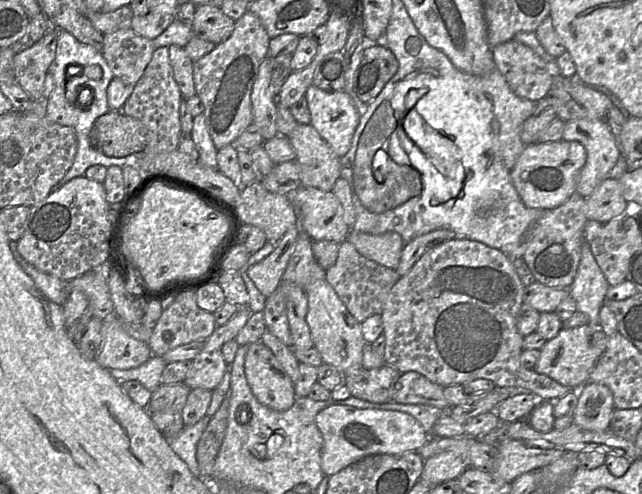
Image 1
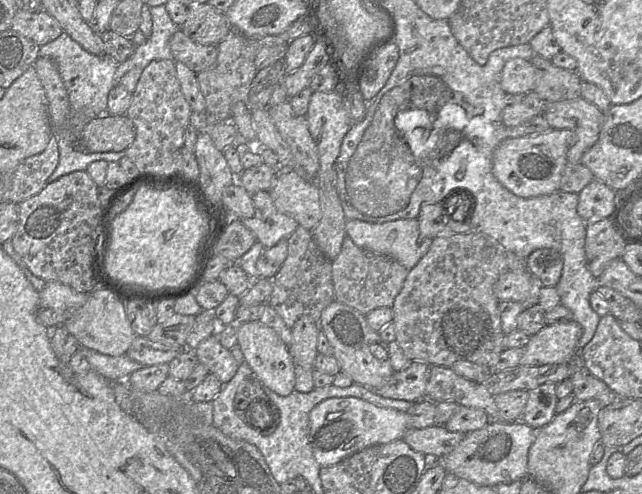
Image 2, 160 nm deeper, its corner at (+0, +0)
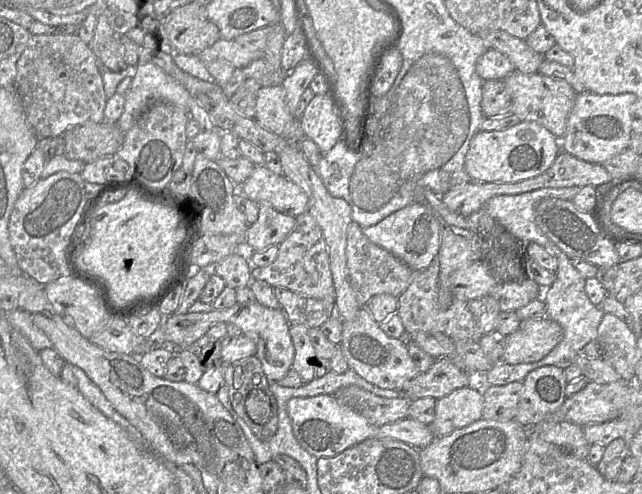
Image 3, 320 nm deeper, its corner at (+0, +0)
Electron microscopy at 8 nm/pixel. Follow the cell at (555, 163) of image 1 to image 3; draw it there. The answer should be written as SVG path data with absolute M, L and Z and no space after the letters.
M521 121L500 131L478 131L470 140L464 168L472 181L515 183L545 172L561 151L559 139L536 122Z

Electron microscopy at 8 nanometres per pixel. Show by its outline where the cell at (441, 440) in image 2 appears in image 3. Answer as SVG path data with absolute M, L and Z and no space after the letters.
M410 417L378 427L375 438L398 440L416 449L423 449L435 440L427 425Z

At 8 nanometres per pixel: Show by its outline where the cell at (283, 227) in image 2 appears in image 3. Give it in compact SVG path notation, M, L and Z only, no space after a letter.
M265 203L258 205L258 219L248 226L244 243L251 252L279 246L296 224L296 217L281 213Z

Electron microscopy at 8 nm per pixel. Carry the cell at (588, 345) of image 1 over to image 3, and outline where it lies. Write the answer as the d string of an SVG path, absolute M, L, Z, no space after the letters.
M548 317L521 320L519 328L505 336L500 361L533 363L547 356L563 339L563 328Z

